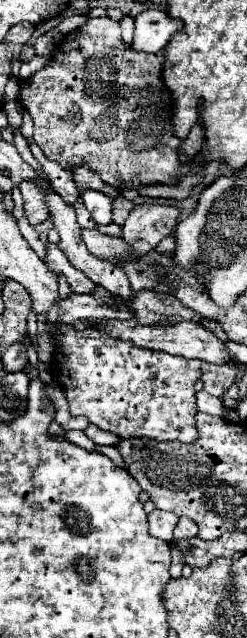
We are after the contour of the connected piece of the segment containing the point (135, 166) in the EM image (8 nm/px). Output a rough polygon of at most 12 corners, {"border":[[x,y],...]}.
{"border":[[90,18],[22,82],[36,144],[128,190],[178,184],[156,54]]}

